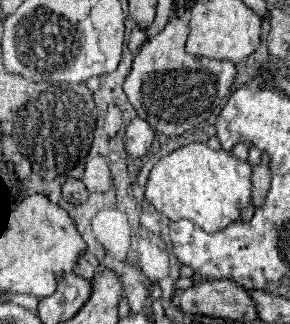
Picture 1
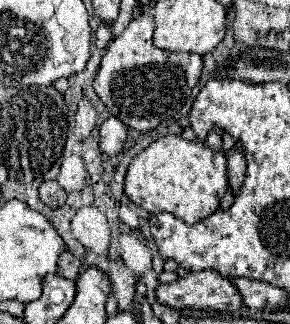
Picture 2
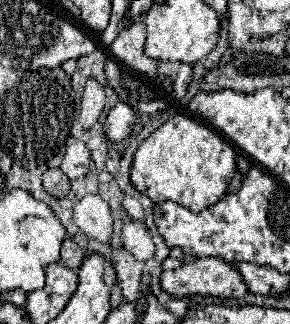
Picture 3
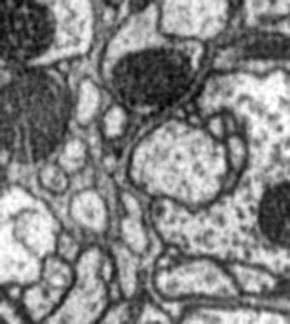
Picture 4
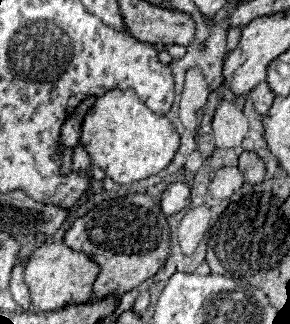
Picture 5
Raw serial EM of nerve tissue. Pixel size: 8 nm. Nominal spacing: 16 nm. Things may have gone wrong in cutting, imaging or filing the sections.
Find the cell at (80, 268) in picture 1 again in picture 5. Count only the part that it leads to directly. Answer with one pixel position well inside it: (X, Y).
(262, 97)

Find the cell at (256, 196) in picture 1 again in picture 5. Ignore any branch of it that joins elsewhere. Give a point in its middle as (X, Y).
(69, 133)

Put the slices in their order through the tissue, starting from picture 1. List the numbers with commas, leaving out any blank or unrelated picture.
1, 2, 3, 4, 5

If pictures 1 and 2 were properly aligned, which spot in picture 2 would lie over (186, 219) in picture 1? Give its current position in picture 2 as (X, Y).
(166, 212)

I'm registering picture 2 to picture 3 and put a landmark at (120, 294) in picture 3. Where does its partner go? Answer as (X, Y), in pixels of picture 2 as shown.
(117, 304)

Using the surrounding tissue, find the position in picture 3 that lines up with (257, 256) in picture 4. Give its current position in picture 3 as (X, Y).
(263, 254)

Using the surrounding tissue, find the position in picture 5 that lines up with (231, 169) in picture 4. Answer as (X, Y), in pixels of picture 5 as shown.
(81, 114)

